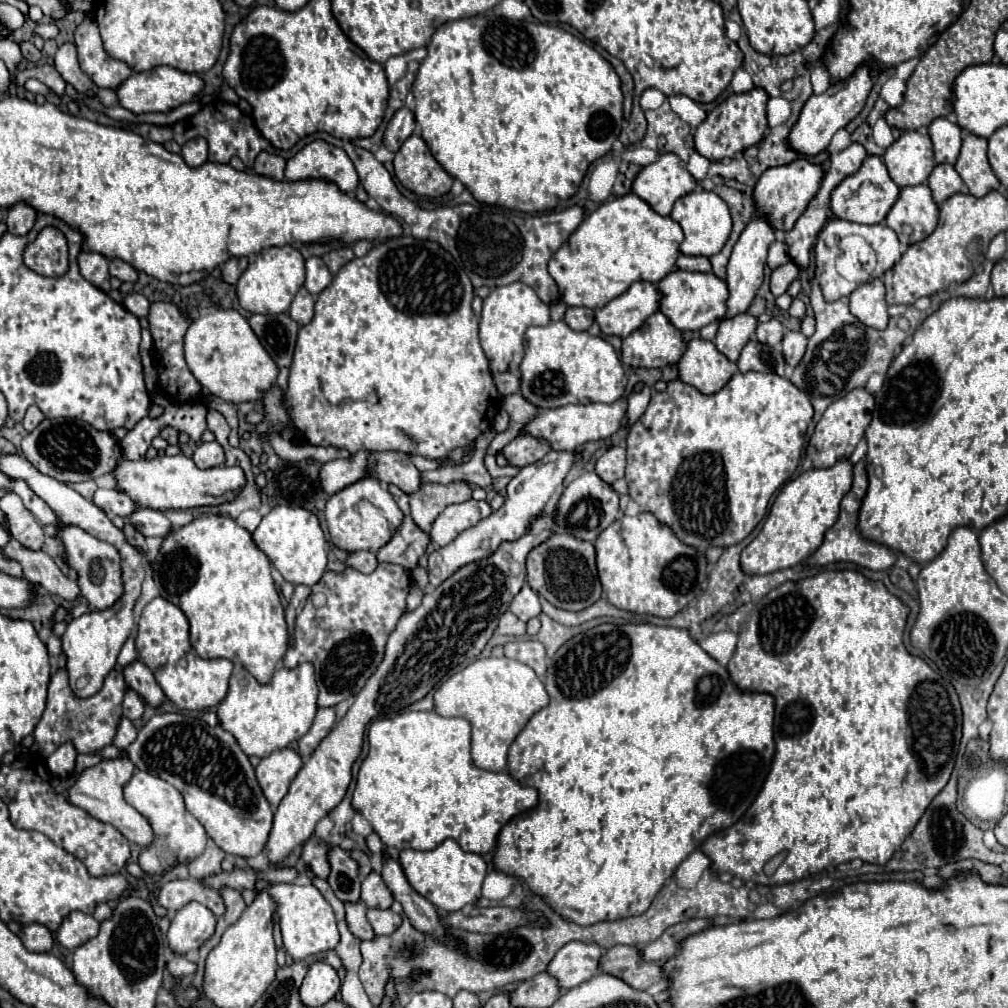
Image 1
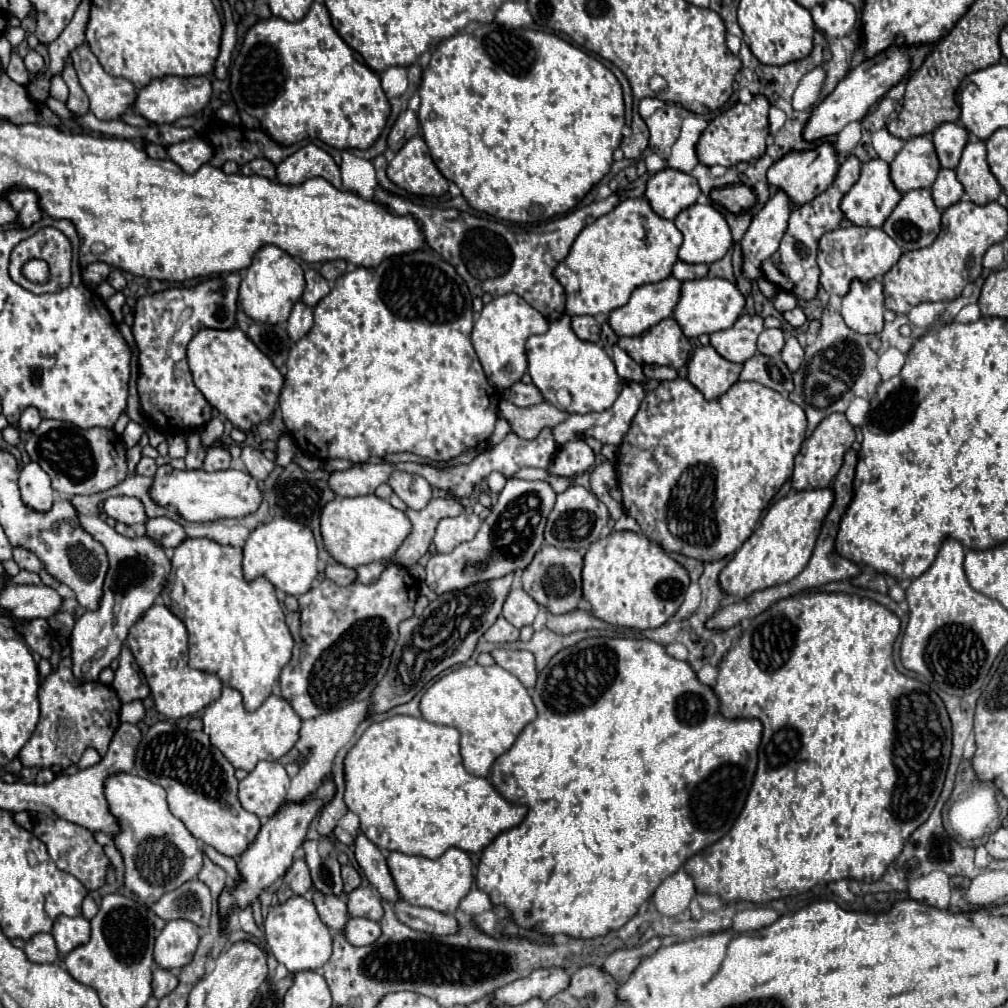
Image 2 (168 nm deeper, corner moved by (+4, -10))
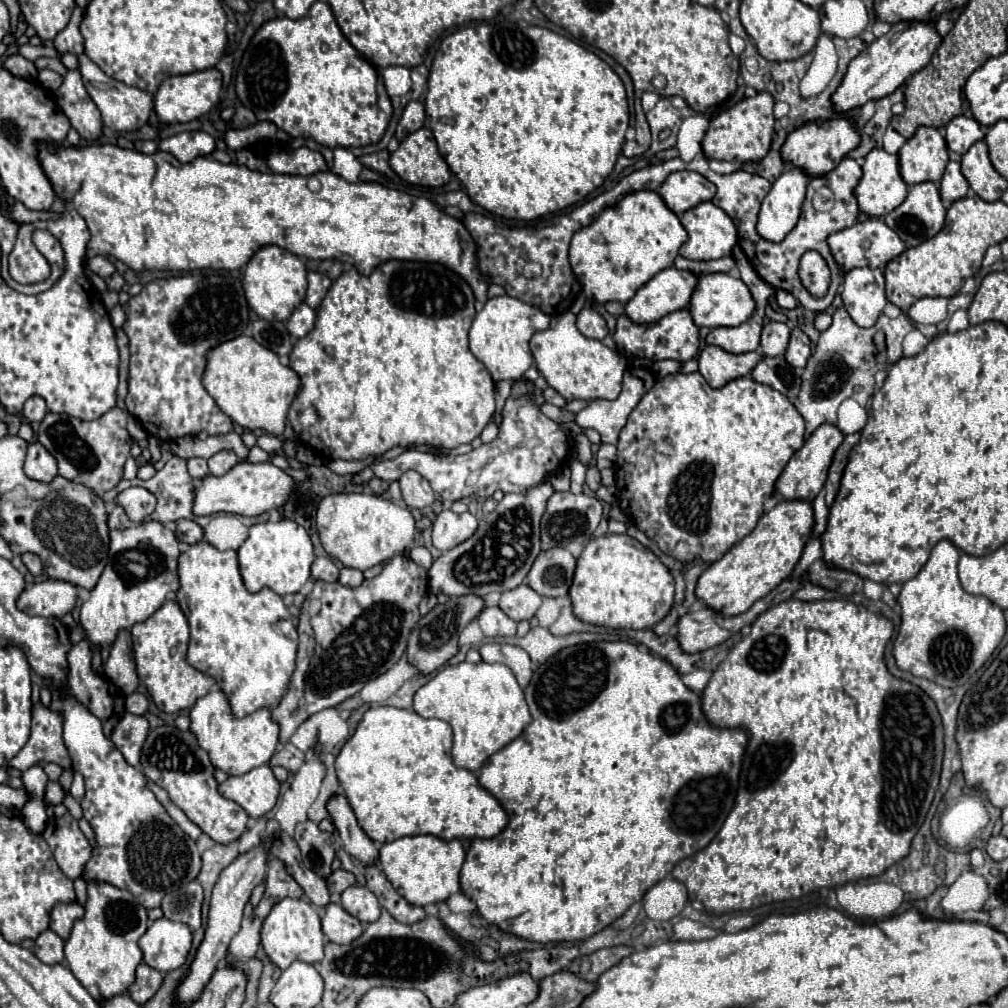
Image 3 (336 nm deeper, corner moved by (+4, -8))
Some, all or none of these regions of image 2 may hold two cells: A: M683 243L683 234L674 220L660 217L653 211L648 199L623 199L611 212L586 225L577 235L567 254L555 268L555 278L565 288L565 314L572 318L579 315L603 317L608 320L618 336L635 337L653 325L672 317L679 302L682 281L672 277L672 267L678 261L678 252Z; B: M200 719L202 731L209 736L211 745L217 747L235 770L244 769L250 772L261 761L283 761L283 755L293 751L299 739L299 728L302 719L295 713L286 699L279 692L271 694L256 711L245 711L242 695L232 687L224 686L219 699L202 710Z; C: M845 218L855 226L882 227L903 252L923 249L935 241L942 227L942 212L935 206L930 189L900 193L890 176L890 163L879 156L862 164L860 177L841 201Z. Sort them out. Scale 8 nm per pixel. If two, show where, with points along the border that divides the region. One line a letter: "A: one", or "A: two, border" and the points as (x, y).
A: two, border (671, 276), (637, 286), (629, 295), (628, 301), (615, 308), (606, 318)
B: one
C: two, border (902, 194), (882, 223), (882, 226)

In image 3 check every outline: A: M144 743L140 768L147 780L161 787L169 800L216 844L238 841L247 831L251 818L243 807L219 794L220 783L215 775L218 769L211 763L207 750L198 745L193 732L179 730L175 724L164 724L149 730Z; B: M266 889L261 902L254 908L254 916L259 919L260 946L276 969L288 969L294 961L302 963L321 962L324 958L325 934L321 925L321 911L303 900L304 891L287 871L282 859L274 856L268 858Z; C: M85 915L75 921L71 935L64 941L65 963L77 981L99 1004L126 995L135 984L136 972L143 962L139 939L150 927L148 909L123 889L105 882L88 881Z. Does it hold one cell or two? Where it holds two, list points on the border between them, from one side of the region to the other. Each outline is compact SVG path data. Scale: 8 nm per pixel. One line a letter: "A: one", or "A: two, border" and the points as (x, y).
A: one
B: two, border (301, 898), (293, 898), (291, 896), (283, 898), (260, 921)
C: one

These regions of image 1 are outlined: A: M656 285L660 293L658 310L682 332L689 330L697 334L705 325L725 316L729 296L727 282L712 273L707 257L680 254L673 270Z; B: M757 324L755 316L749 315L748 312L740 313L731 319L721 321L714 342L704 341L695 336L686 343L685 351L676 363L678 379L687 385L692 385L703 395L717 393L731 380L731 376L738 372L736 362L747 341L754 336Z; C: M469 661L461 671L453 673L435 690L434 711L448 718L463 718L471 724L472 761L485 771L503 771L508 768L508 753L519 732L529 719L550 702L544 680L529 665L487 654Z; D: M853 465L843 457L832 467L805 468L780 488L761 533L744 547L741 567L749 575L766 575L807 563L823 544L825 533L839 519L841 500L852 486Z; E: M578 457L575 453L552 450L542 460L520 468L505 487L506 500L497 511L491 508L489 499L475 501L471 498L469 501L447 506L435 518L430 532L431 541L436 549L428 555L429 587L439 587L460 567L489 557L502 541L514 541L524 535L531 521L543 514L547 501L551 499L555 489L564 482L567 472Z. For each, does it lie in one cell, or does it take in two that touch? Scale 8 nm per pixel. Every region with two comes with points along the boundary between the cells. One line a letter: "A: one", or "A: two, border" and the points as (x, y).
A: two, border (675, 267), (683, 270), (711, 272)
B: two, border (714, 342), (715, 346), (735, 363)
C: one
D: one
E: two, border (493, 512), (473, 526), (463, 530), (446, 545), (436, 547)

